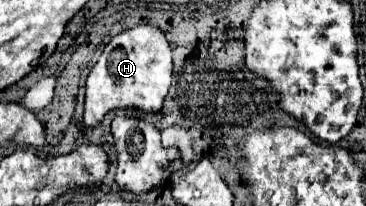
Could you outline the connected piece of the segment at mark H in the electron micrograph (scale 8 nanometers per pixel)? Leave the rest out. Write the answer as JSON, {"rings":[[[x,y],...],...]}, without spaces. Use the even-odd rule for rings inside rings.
{"rings":[[[138,23],[110,39],[98,63],[86,79],[84,125],[92,127],[116,107],[140,107],[144,111],[160,111],[172,77],[172,53],[164,31],[156,25]]]}

